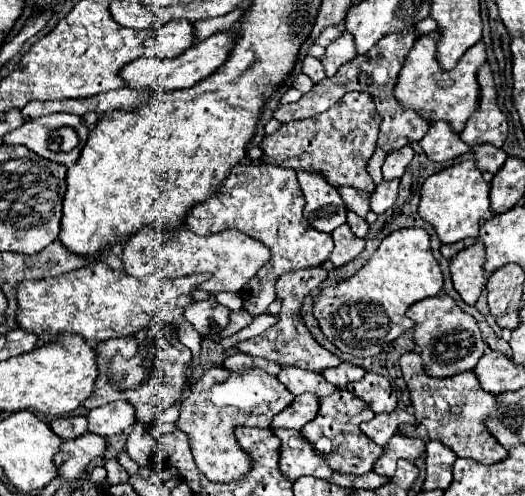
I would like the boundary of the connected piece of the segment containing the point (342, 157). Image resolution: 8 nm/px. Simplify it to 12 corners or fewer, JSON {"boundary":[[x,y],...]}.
{"boundary":[[347,93],[261,141],[261,163],[367,193],[379,113]]}

